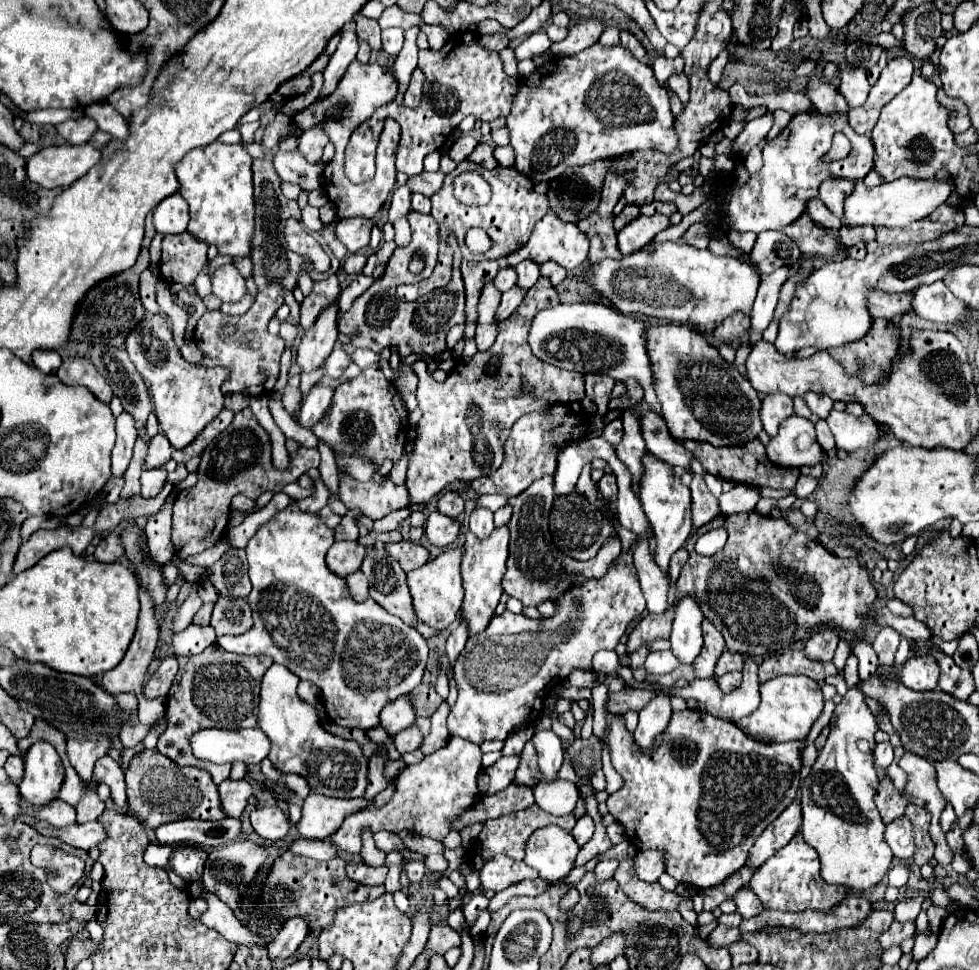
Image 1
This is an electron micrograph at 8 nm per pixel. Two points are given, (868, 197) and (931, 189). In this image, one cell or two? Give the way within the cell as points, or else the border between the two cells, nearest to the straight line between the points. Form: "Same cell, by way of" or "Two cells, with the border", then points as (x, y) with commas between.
Same cell, by way of (902, 201)

